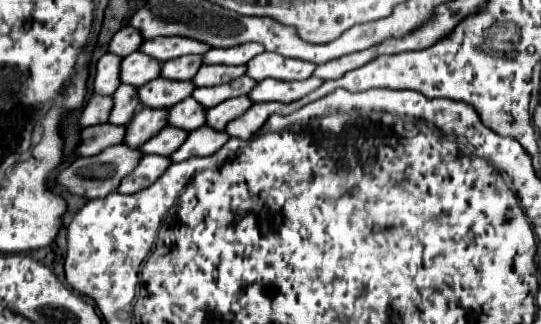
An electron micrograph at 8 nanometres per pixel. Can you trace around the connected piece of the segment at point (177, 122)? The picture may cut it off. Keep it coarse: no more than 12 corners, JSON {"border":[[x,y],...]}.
{"border":[[194,98],[168,110],[168,124],[192,132],[204,126],[206,110]]}

